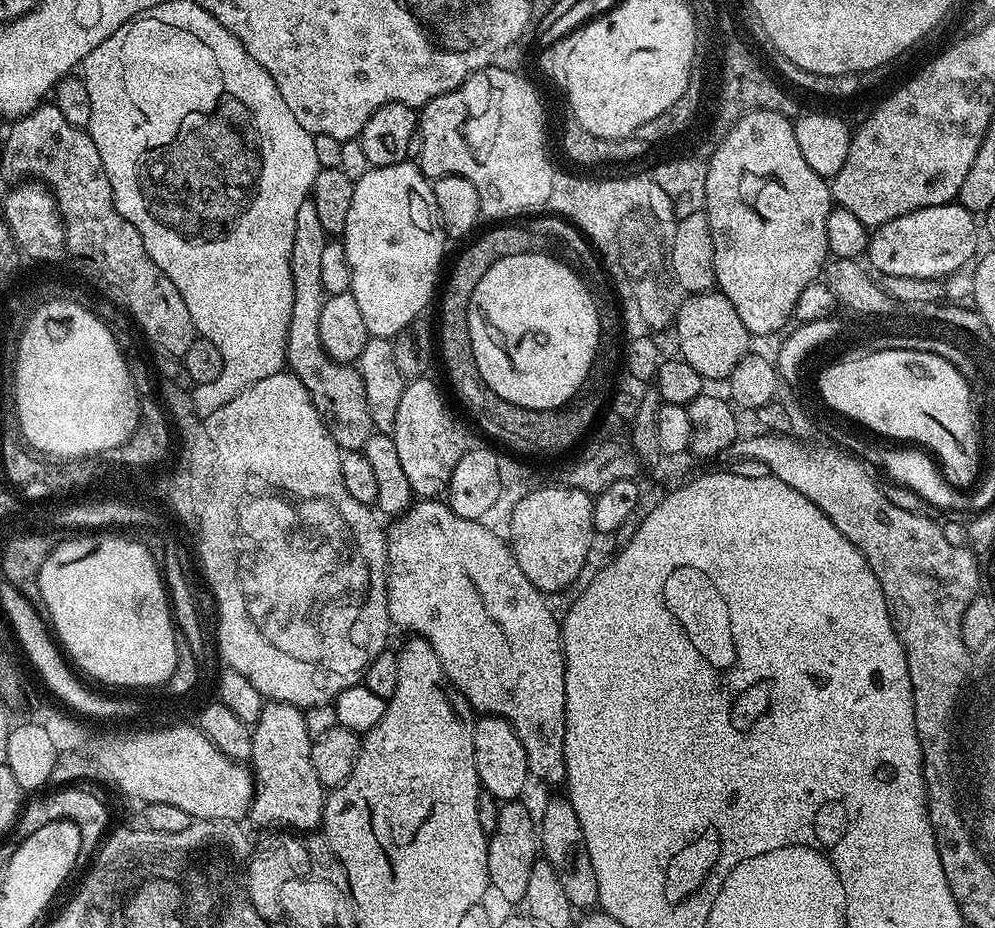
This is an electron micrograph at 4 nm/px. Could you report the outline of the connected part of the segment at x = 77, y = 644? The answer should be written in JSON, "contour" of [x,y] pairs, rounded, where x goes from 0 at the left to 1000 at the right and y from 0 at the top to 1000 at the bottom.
{"contour":[[[107,575],[65,580],[49,597],[46,606],[42,606],[40,635],[44,645],[43,658],[50,669],[51,680],[67,710],[81,725],[84,723],[102,733],[106,739],[112,733],[121,733],[121,737],[132,744],[137,737],[165,733],[165,728],[173,724],[173,677],[169,677],[169,655],[165,655],[165,638],[161,638],[157,612],[153,612],[153,603],[149,603],[152,595],[145,595],[145,584],[140,581],[103,577]]]}

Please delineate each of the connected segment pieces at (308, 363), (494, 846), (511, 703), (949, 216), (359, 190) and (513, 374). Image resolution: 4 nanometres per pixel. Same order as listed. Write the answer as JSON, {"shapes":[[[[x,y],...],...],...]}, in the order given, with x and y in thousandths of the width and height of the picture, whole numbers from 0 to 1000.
{"shapes":[[[[313,214],[306,216],[303,225],[299,226],[299,239],[295,239],[295,265],[291,265],[291,291],[295,304],[295,325],[291,334],[287,392],[291,400],[302,408],[304,416],[308,416],[328,463],[336,472],[338,480],[344,485],[364,485],[376,464],[372,455],[372,438],[368,438],[368,416],[364,416],[364,407],[357,394],[340,390],[336,386],[332,386],[332,381],[328,381],[328,377],[324,373],[324,364],[320,360],[320,343],[324,343],[324,330],[328,322],[328,316],[324,308],[324,273],[328,269],[331,258],[330,250],[324,248],[320,226],[316,226]]],[[[522,861],[503,866],[501,890],[490,902],[490,950],[495,962],[499,961],[511,974],[526,975],[533,938],[541,926],[541,884]]],[[[422,537],[417,540],[411,546],[410,551],[397,557],[393,561],[392,568],[388,573],[388,581],[390,583],[390,663],[392,665],[393,671],[398,672],[402,677],[411,677],[411,682],[421,683],[426,686],[427,690],[432,692],[432,696],[440,705],[440,709],[444,713],[446,719],[447,730],[452,734],[453,740],[457,742],[459,747],[463,746],[476,762],[479,763],[479,768],[489,769],[492,772],[503,772],[507,776],[513,778],[513,782],[517,787],[517,791],[521,791],[521,800],[525,800],[525,808],[529,808],[529,817],[531,818],[531,834],[536,842],[544,841],[547,845],[563,845],[566,846],[571,839],[571,834],[569,832],[569,726],[567,725],[567,691],[565,689],[565,672],[555,661],[555,655],[550,651],[548,639],[544,638],[543,635],[537,633],[533,627],[533,623],[529,623],[529,619],[525,619],[525,610],[521,610],[521,606],[517,601],[514,589],[509,585],[508,579],[506,577],[497,578],[492,570],[489,569],[489,564],[483,563],[481,560],[469,560],[468,558],[460,558],[460,554],[456,554],[456,550],[450,546],[449,542],[442,537]]],[[[964,218],[931,222],[927,226],[907,231],[907,235],[890,239],[873,253],[871,283],[876,283],[884,297],[906,296],[908,300],[948,303],[948,297],[957,297],[964,289],[972,290],[978,283],[982,275],[981,237],[982,234]]],[[[421,176],[371,180],[369,184],[356,197],[356,213],[352,213],[352,232],[348,235],[348,248],[344,255],[348,278],[352,278],[352,314],[360,325],[360,334],[364,334],[370,361],[397,364],[408,350],[416,347],[416,343],[424,339],[437,315],[439,318],[438,301],[442,297],[448,264],[446,241],[436,218],[435,195],[423,185]]],[[[537,270],[505,278],[501,282],[496,282],[496,287],[492,287],[492,291],[488,291],[488,295],[484,295],[484,304],[480,304],[480,308],[476,308],[476,317],[472,321],[468,333],[468,344],[472,356],[476,390],[480,394],[480,403],[484,403],[484,412],[488,412],[488,416],[492,416],[492,420],[496,420],[496,425],[501,425],[501,429],[505,429],[517,438],[525,438],[533,442],[565,440],[587,417],[595,394],[599,391],[599,385],[603,377],[603,359],[605,357],[603,333],[599,327],[599,320],[596,311],[594,309],[590,310],[587,305],[585,298],[573,286],[566,284],[565,281],[558,280],[547,272]]]]}

